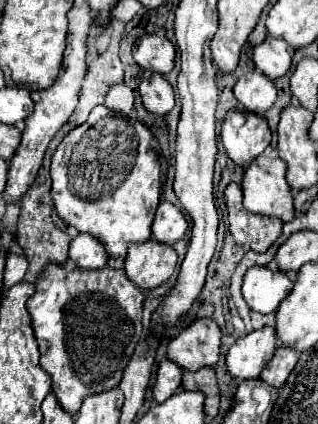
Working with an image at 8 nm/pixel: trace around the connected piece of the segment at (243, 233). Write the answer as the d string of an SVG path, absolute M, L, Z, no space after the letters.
M230 183L224 191L224 197L234 241L244 249L264 253L280 237L282 221L278 217L266 217L246 211L242 205L242 187L238 183Z

